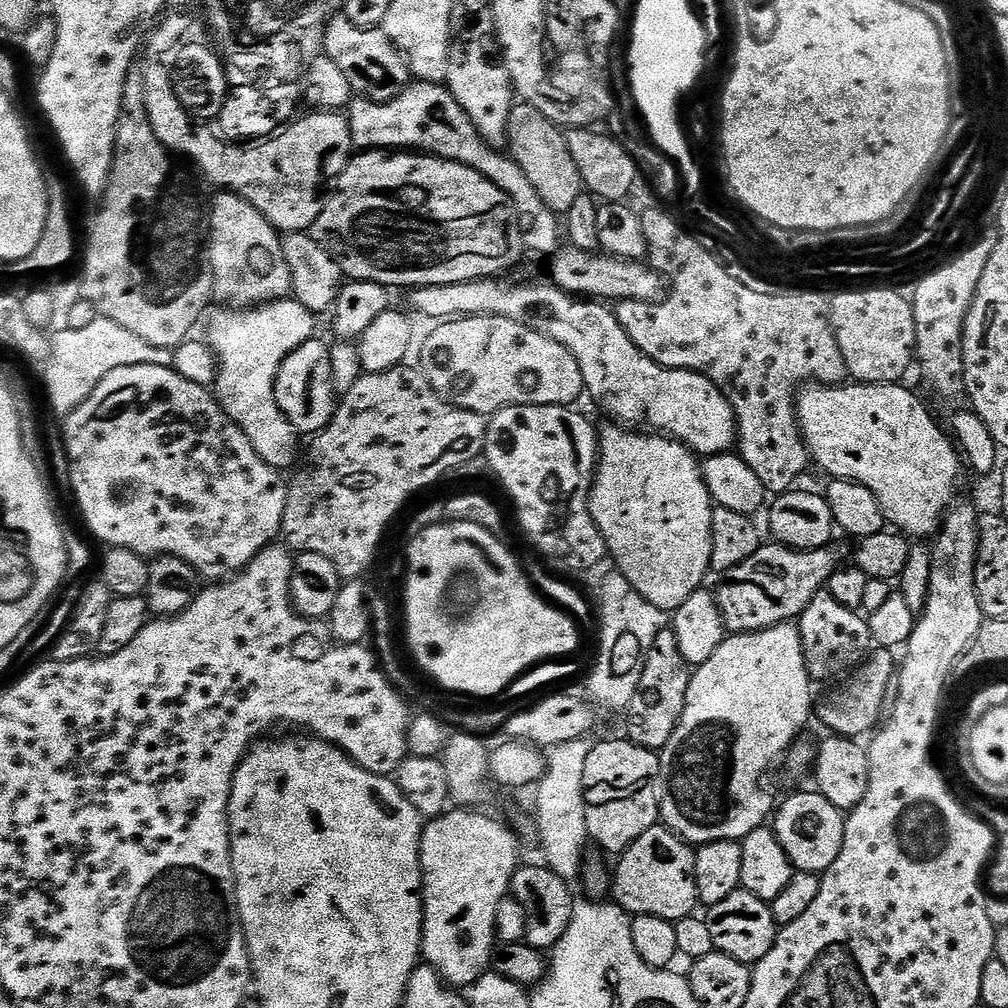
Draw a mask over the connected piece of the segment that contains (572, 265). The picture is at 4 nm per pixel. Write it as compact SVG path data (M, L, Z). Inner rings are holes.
M564 246L551 257L551 283L563 292L571 292L577 298L591 298L596 302L619 302L622 300L661 299L666 292L666 281L652 265L639 260L619 260L617 256L587 252L573 246ZM612 300L612 301L608 301Z

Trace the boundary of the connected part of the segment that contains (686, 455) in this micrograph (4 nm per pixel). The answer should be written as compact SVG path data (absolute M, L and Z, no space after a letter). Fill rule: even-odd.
M612 426L616 428L600 428L598 432L598 459L596 462L596 475L592 481L592 494L588 497L588 505L590 506L590 514L594 518L594 522L598 526L598 530L602 534L602 538L608 547L608 556L613 560L615 567L621 574L628 579L634 586L634 590L638 590L638 594L642 594L642 598L646 598L646 602L650 602L654 606L658 606L664 612L669 614L675 613L676 609L682 606L682 602L686 602L686 598L690 598L690 594L701 591L704 575L710 572L710 542L712 541L712 495L708 493L708 487L704 481L702 464L699 459L690 451L685 444L678 440L673 440L663 434L647 434L643 436L643 431L629 430L624 426Z

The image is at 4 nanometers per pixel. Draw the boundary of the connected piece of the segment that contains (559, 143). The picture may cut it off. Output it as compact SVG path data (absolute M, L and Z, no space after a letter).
M520 102L513 107L508 123L507 147L510 155L522 174L530 178L530 186L538 190L538 198L542 198L542 202L546 202L546 206L557 214L568 213L582 193L578 166L574 166L574 158L570 158L564 137L565 133L557 125L551 124L546 114L534 110L534 106Z

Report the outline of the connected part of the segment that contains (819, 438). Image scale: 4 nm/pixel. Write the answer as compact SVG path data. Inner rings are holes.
M848 382L843 386L812 384L797 395L796 421L800 423L800 434L804 438L804 445L808 447L809 457L815 463L817 460L829 472L829 477L853 480L866 486L866 490L878 498L878 506L882 506L885 521L903 535L909 538L932 538L939 533L948 509L953 507L957 499L955 496L960 488L962 456L949 433L944 433L936 425L927 406L904 387L903 383Z

